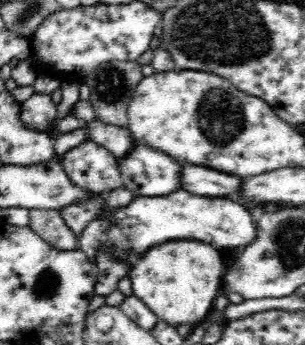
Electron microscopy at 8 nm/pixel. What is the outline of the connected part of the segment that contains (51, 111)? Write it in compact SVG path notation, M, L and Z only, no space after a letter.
M35 92L20 104L19 116L21 116L25 128L45 131L57 115L57 104L53 102L51 94Z

